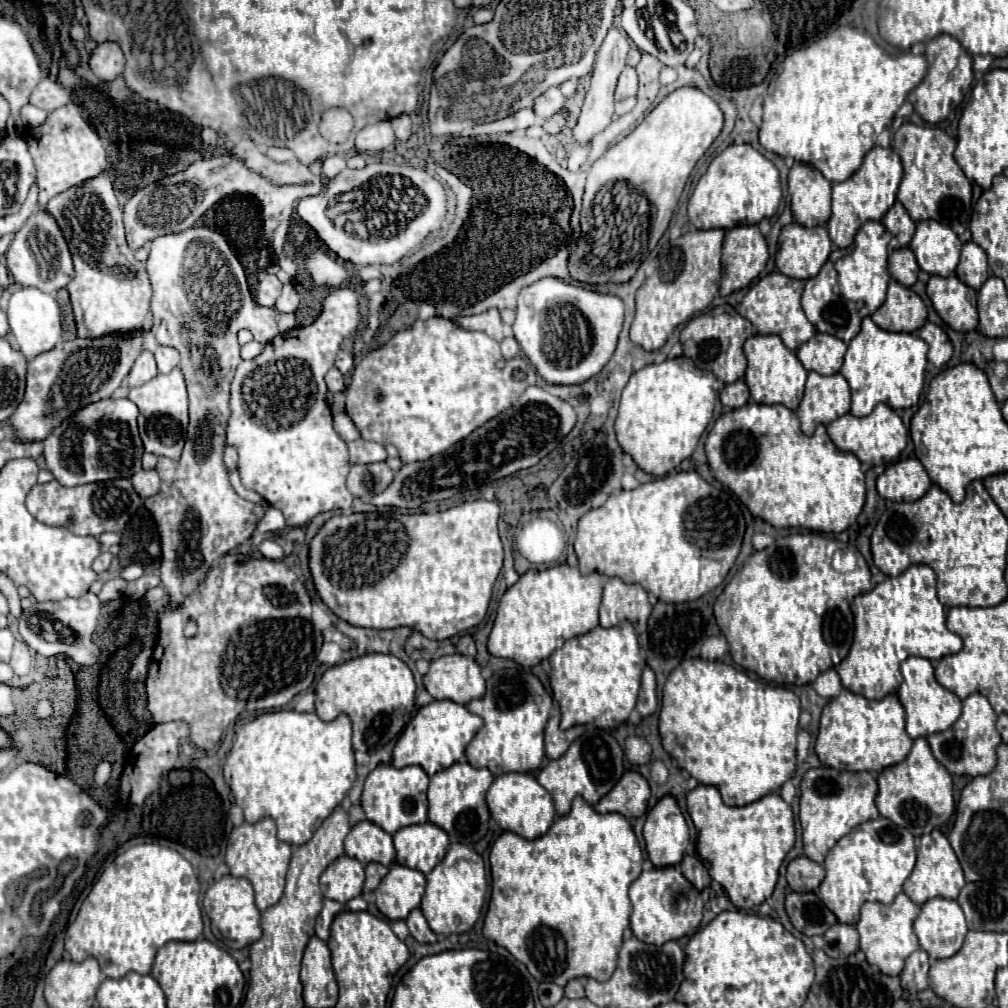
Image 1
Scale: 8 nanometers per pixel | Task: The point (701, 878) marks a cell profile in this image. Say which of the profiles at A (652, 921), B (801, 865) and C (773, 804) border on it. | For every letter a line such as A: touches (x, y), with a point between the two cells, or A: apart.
A: touches (689, 880)
B: apart
C: touches (704, 866)

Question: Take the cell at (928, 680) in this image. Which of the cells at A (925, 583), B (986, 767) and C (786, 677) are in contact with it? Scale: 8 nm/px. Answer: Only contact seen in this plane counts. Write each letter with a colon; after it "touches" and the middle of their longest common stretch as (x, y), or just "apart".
A: touches (904, 660)
B: touches (952, 725)
C: apart

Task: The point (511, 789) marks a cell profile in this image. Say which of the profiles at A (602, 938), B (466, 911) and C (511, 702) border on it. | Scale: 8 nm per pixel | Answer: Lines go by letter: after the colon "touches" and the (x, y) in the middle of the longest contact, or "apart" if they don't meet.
A: touches (533, 838)
B: apart
C: touches (514, 772)

